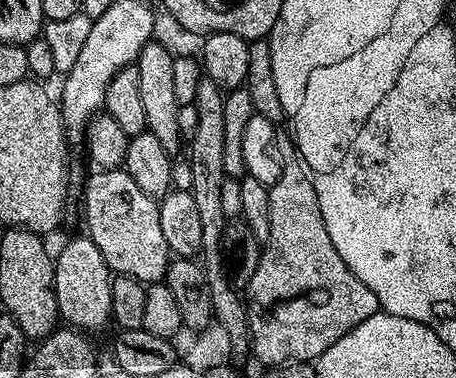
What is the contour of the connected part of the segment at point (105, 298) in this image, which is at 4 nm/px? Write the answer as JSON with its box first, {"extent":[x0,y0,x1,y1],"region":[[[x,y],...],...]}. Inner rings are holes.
{"extent":[54,233,113,333],"region":[[[80,233],[76,239],[69,240],[60,249],[59,255],[57,251],[54,261],[55,296],[59,306],[60,320],[84,333],[99,331],[106,323],[110,324],[112,322],[111,281],[113,273],[105,257],[101,257],[101,249],[97,249],[97,245],[93,245],[93,241],[86,234]]]}

